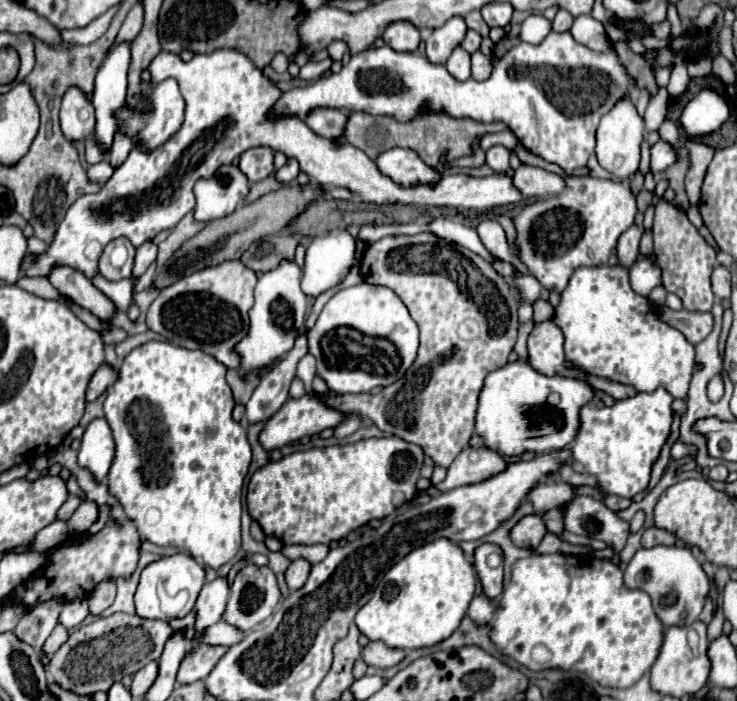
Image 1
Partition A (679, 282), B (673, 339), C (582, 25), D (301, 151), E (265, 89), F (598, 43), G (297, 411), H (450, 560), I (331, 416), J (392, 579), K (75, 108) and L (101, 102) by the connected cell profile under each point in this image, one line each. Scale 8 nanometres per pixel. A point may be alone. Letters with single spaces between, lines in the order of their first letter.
A
B
C F
D E
G I
H J
K
L

